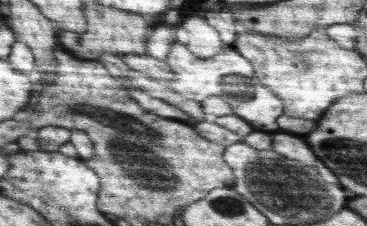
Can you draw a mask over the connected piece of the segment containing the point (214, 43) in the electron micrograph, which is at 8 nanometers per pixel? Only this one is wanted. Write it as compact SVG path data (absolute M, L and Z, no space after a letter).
M187 17L183 25L177 27L177 41L181 45L189 45L195 57L205 59L205 57L215 57L217 51L221 51L221 39L217 31L205 23L201 17Z

